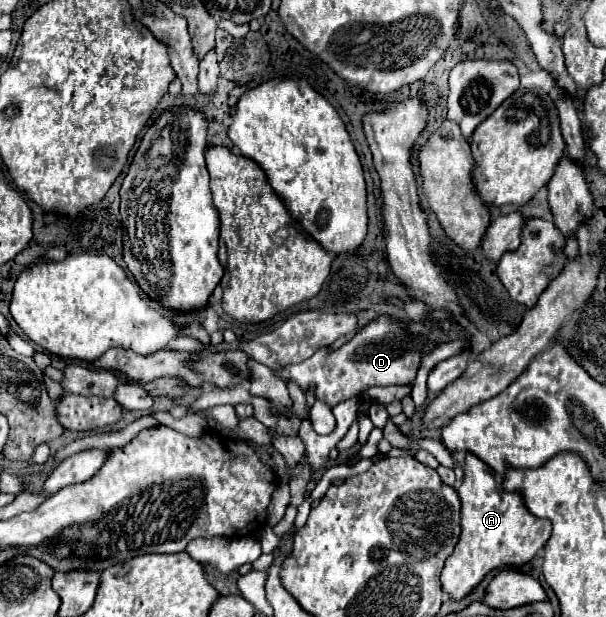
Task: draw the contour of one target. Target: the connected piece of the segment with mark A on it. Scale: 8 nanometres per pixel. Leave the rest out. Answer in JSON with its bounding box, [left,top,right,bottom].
[441,454,551,600]

